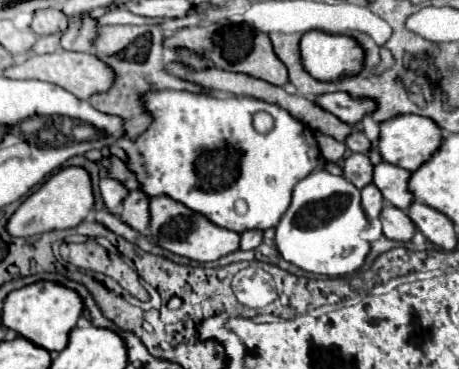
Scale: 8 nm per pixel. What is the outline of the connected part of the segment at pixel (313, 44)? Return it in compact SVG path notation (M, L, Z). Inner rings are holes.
M323 30L305 32L301 36L299 50L301 50L303 70L307 70L307 74L311 74L319 82L335 82L339 78L351 78L359 74L359 70L363 70L365 66L365 56L367 56L363 46L359 46L359 42L353 36L329 34Z

